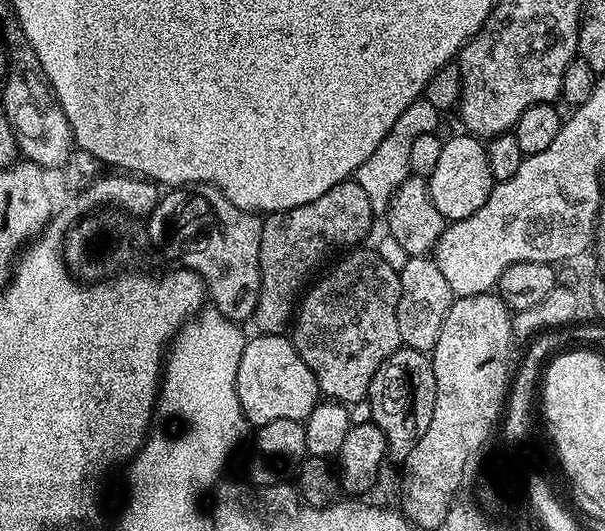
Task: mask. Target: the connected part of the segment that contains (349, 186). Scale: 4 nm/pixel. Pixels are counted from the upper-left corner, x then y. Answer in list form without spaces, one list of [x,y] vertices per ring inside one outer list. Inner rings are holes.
[[[354,180],[334,184],[326,196],[310,200],[310,204],[267,215],[263,219],[260,245],[260,291],[254,315],[255,329],[261,334],[281,333],[293,321],[298,299],[309,285],[308,277],[335,250],[359,247],[363,243],[360,241],[371,232],[372,221],[370,196],[366,196],[366,191]]]

